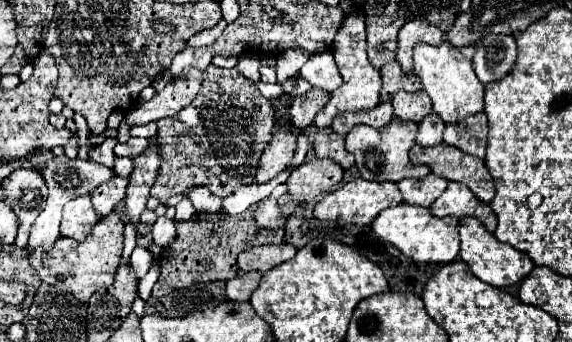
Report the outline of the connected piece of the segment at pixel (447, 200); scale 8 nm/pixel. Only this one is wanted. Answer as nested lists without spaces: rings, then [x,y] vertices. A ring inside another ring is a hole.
[[[450,182],[448,188],[444,190],[444,194],[440,194],[440,198],[430,206],[432,214],[442,218],[442,216],[456,216],[456,218],[466,218],[466,216],[474,216],[478,218],[486,230],[494,232],[496,230],[496,216],[492,212],[492,208],[478,200],[468,186],[458,184],[458,182]]]

